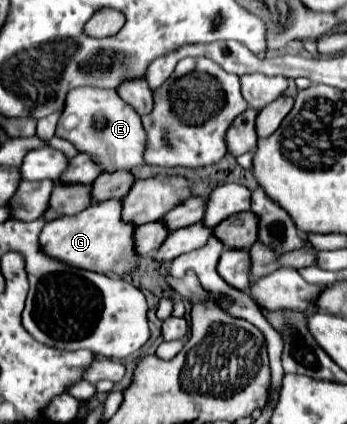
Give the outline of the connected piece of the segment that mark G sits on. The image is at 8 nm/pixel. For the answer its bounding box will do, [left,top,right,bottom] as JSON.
[39,199,137,275]

